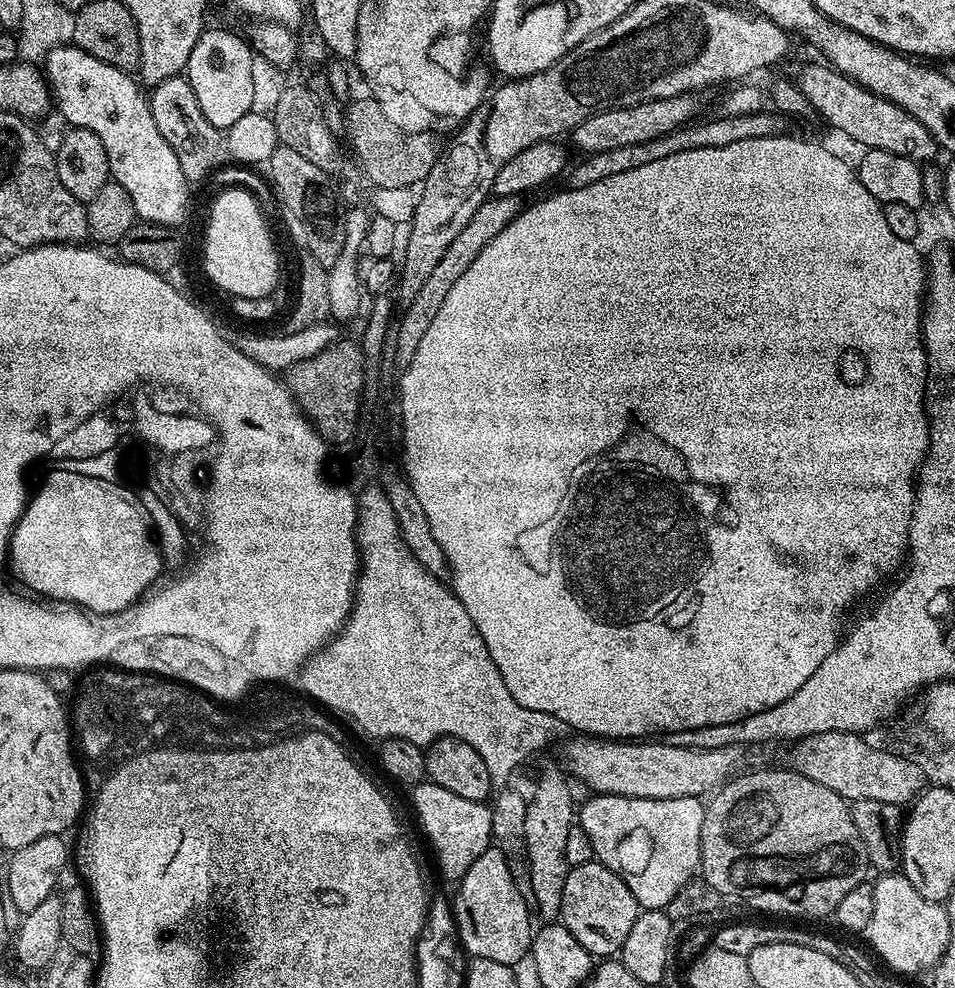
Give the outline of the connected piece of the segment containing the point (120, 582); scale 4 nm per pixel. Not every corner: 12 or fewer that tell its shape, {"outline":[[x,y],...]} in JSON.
{"outline":[[52,476],[15,531],[29,593],[109,618],[138,592],[146,504]]}

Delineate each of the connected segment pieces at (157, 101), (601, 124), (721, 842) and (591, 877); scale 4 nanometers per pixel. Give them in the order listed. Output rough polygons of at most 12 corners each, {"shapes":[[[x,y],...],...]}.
{"shapes":[[[183,75],[150,92],[154,123],[189,185],[212,172],[222,136]],[[696,92],[594,114],[584,154],[650,142],[697,119]],[[733,776],[699,875],[760,912],[831,917],[870,873],[849,801]],[[605,864],[568,869],[559,919],[592,957],[615,957],[640,917]]]}

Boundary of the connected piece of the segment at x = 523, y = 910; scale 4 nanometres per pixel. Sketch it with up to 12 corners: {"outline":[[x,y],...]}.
{"outline":[[495,846],[466,870],[455,931],[469,957],[516,966],[534,916]]}

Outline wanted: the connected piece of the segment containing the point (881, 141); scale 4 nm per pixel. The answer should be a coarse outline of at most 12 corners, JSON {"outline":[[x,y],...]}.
{"outline":[[827,63],[800,90],[817,117],[861,144],[937,159],[930,130]]}

